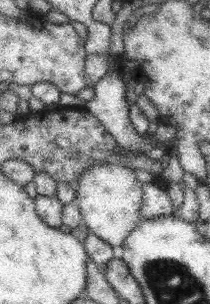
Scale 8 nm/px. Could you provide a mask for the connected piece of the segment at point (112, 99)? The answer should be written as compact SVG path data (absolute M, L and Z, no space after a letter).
M110 69L99 82L93 85L95 96L85 109L115 138L118 149L148 153L153 148L152 139L139 134L129 119L126 84L114 69Z

